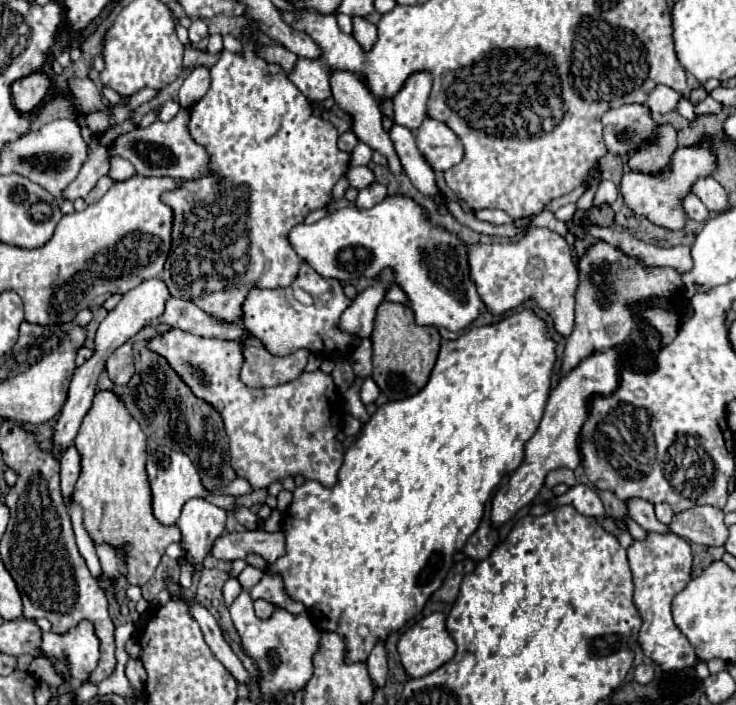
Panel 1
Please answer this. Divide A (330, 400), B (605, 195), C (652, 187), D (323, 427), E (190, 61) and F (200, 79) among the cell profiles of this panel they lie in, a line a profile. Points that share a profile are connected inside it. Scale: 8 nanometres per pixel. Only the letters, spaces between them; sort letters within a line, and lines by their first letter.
A D
B
C
E
F

